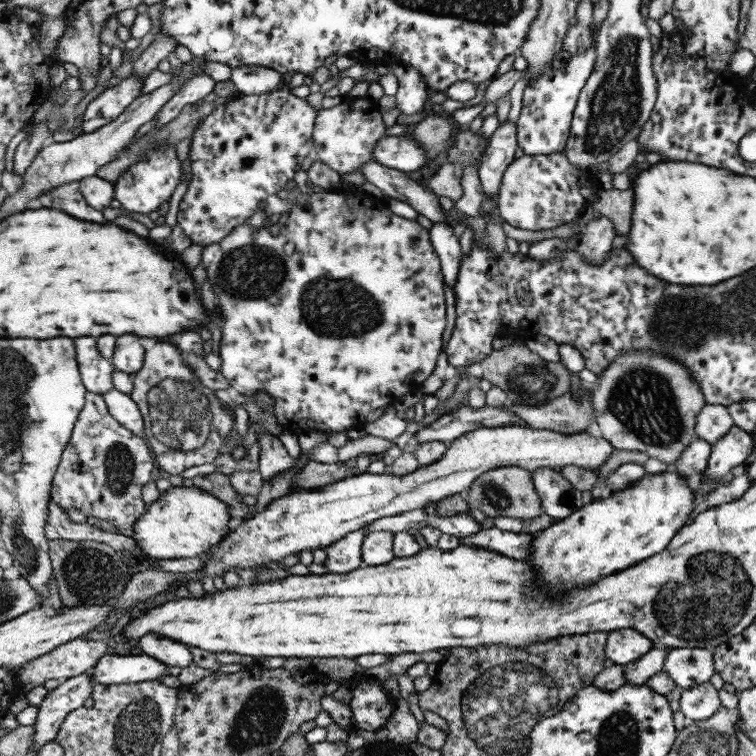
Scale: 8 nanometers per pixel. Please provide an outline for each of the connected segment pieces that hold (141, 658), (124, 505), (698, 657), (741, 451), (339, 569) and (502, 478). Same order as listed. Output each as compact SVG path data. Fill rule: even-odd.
M143 652L132 655L108 653L100 659L94 669L96 686L151 682L162 678L162 674L175 672L170 665Z
M89 392L87 404L77 422L74 436L66 447L61 468L55 477L53 500L62 505L64 509L78 508L86 516L96 516L109 520L118 528L118 532L134 535L134 527L138 519L146 514L149 504L144 502L144 488L154 478L154 470L158 467L156 455L147 439L140 438L134 430L126 428L111 412L109 403L96 392Z
M672 647L664 657L663 671L676 687L690 689L705 684L715 674L713 651L705 648Z
M734 426L730 428L730 432L718 442L712 445L712 452L708 459L708 465L705 470L708 470L708 475L704 481L700 481L697 490L694 490L694 503L696 506L706 502L706 498L714 492L716 488L720 488L729 479L730 472L734 466L745 464L746 458L754 452L753 435L748 434Z
M362 528L362 530L350 533L342 541L328 547L326 567L329 573L351 574L354 570L366 566L363 558L366 537L368 537L368 528Z
M504 466L482 474L465 495L472 508L480 509L495 518L509 516L534 520L546 513L542 495L534 481L534 473L522 466Z

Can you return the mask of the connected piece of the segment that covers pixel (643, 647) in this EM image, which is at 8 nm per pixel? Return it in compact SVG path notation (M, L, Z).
M634 629L610 631L605 646L605 656L618 665L637 661L654 647L652 639Z

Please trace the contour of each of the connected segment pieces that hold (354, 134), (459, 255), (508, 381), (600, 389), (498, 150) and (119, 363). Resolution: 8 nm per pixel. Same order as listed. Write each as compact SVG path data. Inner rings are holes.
M367 97L346 98L329 110L322 109L317 118L315 153L342 174L360 172L366 164L376 162L376 147L388 137L388 126L378 101Z
M436 222L432 227L433 243L437 247L438 254L443 262L445 280L456 291L456 284L460 278L460 270L464 262L464 248L460 244L460 230Z
M517 340L514 345L494 351L483 362L485 378L508 392L510 402L540 407L564 396L572 389L572 373L564 363L544 360L526 344Z
M632 350L628 354L620 354L597 377L600 378L600 386L590 389L590 401L602 437L610 442L613 448L644 452L646 457L658 458L670 468L676 465L680 453L696 439L696 417L707 403L700 386L690 376L690 370L670 356L652 354L646 350Z
M508 120L507 124L501 126L496 132L496 135L490 140L480 170L486 194L495 197L498 202L506 171L517 159L516 154L518 154L518 148L520 148L520 144L518 144L518 128L516 126L517 124L512 124Z
M136 333L121 336L117 343L113 363L118 370L134 375L144 368L148 348L149 343Z

